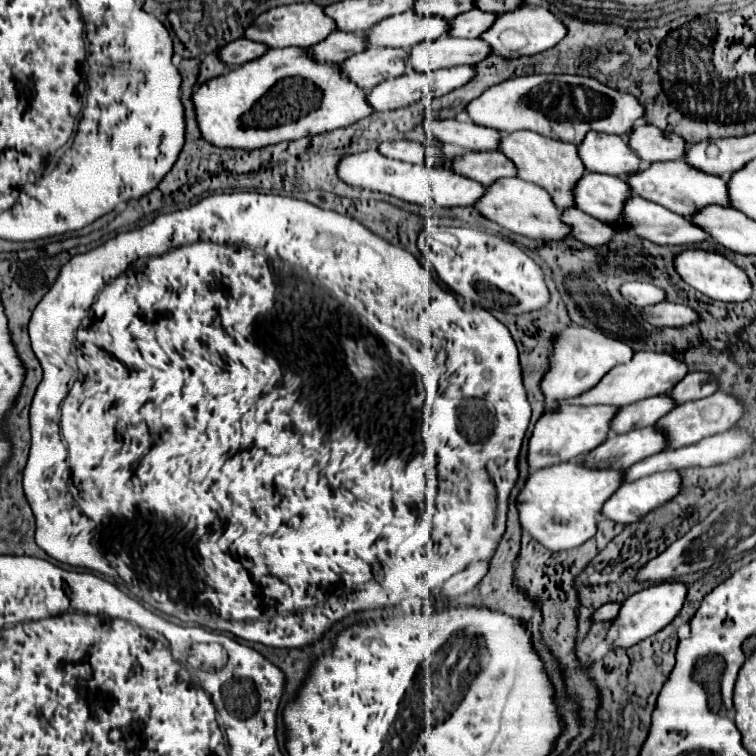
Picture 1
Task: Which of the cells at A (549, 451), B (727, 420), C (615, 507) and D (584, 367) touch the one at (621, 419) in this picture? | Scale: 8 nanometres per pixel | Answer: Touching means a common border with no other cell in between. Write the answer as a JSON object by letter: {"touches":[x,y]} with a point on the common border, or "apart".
{"A":{"touches":[612,419]},"B":{"touches":[667,414]},"C":"apart","D":"apart"}

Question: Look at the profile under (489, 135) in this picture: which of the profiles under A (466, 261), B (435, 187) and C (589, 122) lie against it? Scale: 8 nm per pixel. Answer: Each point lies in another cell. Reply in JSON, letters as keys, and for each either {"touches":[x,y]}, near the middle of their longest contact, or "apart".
{"A":"apart","B":"apart","C":{"touches":[488,127]}}

